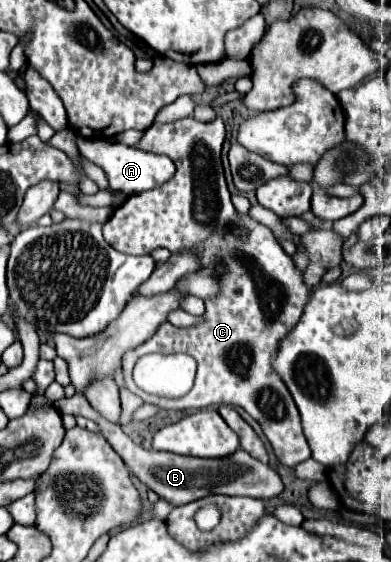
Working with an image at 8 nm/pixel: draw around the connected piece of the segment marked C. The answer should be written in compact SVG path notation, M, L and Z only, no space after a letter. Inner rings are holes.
M184 117L184 119L178 119L174 123L164 123L164 125L154 123L144 133L138 147L140 149L158 149L158 153L174 159L178 171L162 187L156 187L152 191L144 191L140 195L130 195L112 213L112 217L104 223L104 239L116 251L128 255L146 255L157 247L166 247L172 253L196 253L202 261L200 269L208 269L208 267L216 265L214 279L220 285L218 295L204 301L206 311L204 311L202 323L196 323L192 327L174 327L172 323L164 321L148 341L144 341L142 345L138 345L132 351L128 351L124 355L124 361L122 361L124 377L126 377L128 389L134 395L138 395L144 403L152 403L160 409L184 411L184 409L202 409L202 407L216 405L216 403L218 405L226 403L226 405L242 407L250 417L254 417L260 423L260 427L262 427L266 439L270 441L278 461L286 467L296 467L310 457L310 447L304 439L302 425L300 425L300 413L298 413L298 409L292 401L292 395L284 387L284 381L280 381L280 377L272 371L272 355L274 355L280 339L284 337L284 333L288 333L296 325L296 321L300 319L310 291L302 281L302 273L296 269L290 255L286 255L282 251L282 245L272 235L272 231L268 227L260 225L258 221L250 219L248 215L240 215L234 209L234 205L230 201L228 187L226 187L226 179L224 179L222 161L220 161L222 143L224 143L224 121L222 121L222 117L216 117L212 123L200 123L194 117ZM234 227L244 229L246 235L242 235L242 237L236 235ZM182 351L188 353L190 357L194 357L196 363L198 363L196 381L194 381L194 387L190 389L188 395L184 395L180 399L164 399L164 397L144 393L142 389L136 387L136 383L132 381L132 369L142 355L146 355L146 353L168 355L168 353L182 353Z

